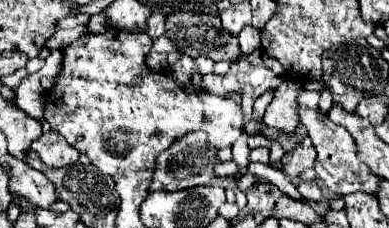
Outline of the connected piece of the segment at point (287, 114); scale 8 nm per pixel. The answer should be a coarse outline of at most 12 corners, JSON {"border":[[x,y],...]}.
{"border":[[284,80],[266,108],[266,124],[296,128],[298,80]]}

